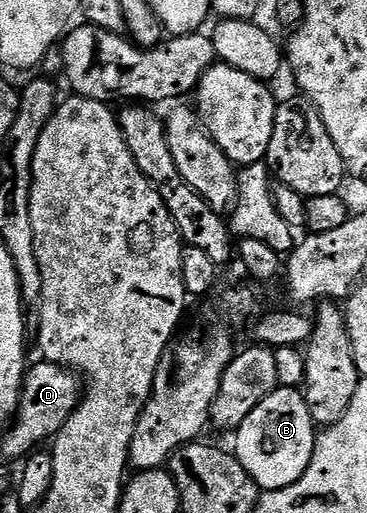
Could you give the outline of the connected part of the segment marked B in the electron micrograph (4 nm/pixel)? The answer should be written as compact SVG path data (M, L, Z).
M278 386L273 393L264 397L261 405L257 405L257 409L253 409L253 413L249 413L249 417L245 417L239 430L234 432L233 454L241 461L241 465L245 465L245 469L251 474L257 486L263 491L276 491L296 483L305 473L305 469L309 469L309 461L315 452L316 438L317 424L309 413L309 405L303 399L302 390Z

